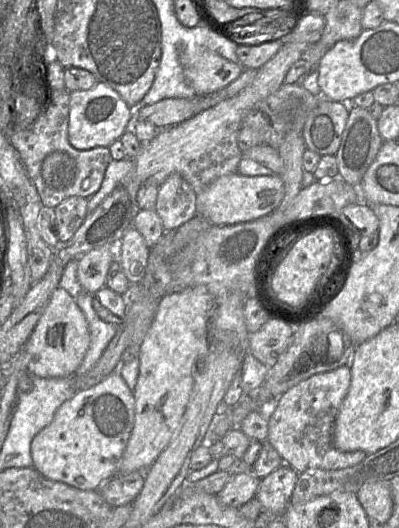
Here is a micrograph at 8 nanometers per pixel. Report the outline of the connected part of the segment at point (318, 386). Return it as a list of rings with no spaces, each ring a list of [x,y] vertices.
[[[349,365],[340,366],[332,371],[317,373],[299,382],[277,398],[277,408],[268,419],[267,442],[278,452],[285,464],[299,474],[316,469],[338,470],[360,463],[366,453],[363,451],[340,451],[333,445],[333,428],[340,406],[346,397],[351,382]]]

